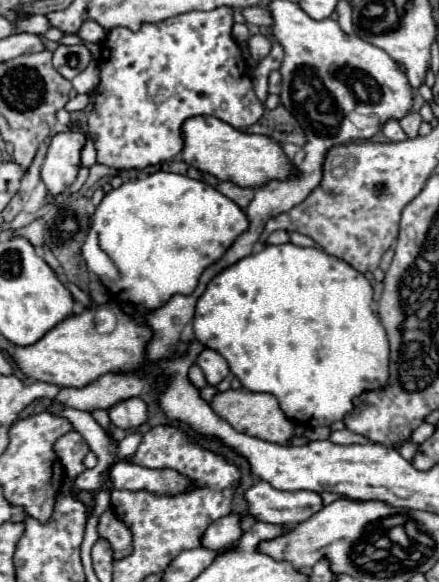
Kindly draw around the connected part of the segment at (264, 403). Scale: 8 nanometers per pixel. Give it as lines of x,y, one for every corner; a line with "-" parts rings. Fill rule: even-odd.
243,388
219,392
211,400
211,408
219,418
227,420
237,432
243,432
267,442
275,442
275,444
289,444
289,440
293,438
293,424
281,412
277,398
267,392
249,392

